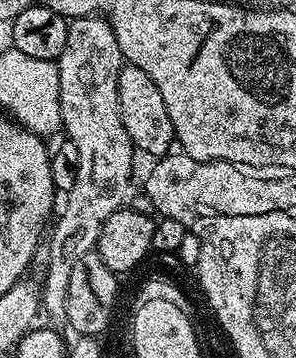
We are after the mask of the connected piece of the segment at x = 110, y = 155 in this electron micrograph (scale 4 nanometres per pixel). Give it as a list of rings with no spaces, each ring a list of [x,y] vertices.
[[[76,17],[69,22],[68,43],[64,43],[64,51],[56,62],[60,75],[60,115],[65,136],[76,143],[76,152],[80,154],[80,167],[76,171],[76,183],[72,183],[72,191],[65,194],[60,212],[53,222],[48,238],[52,253],[49,256],[48,275],[40,281],[40,309],[43,314],[51,313],[59,323],[65,322],[68,311],[68,279],[72,279],[72,270],[84,254],[97,246],[98,236],[108,219],[117,209],[123,208],[126,192],[130,189],[130,172],[134,169],[136,148],[124,131],[124,119],[120,115],[120,95],[118,80],[124,64],[120,51],[120,43],[116,43],[116,35],[112,27],[103,17]]]

